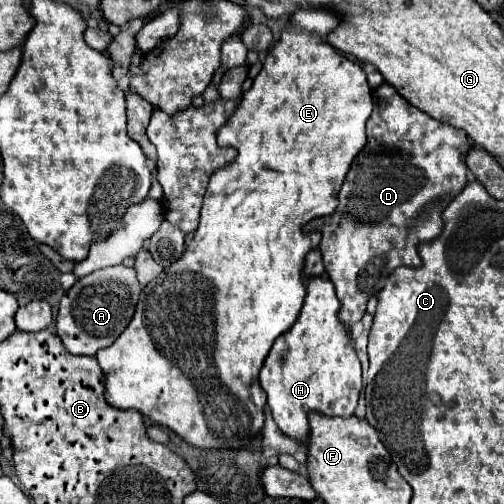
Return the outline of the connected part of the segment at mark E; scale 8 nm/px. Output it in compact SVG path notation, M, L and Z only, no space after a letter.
M298 8L286 28L280 34L280 40L270 48L266 54L264 66L260 74L254 78L254 84L248 92L242 94L236 112L232 118L224 124L224 128L218 132L218 146L220 148L234 148L238 150L236 160L220 168L212 174L208 182L208 190L204 196L204 206L202 206L202 216L200 216L200 226L194 232L192 242L188 244L186 252L182 254L180 260L176 260L170 268L166 268L158 278L154 278L148 286L144 286L134 318L128 324L128 328L116 338L116 342L96 354L98 364L104 372L104 386L106 386L106 402L110 406L116 406L120 410L134 408L140 414L148 416L156 424L164 424L166 428L174 430L180 434L186 442L200 446L200 448L240 448L246 444L252 436L256 436L264 424L264 404L266 404L266 394L258 384L258 372L262 368L264 358L268 356L268 350L272 342L284 334L286 330L292 328L292 324L298 318L298 312L302 308L304 296L306 296L306 284L304 284L304 258L310 250L318 248L320 236L318 234L302 234L300 228L302 224L328 216L336 210L338 206L338 192L340 186L350 170L352 160L356 154L362 150L366 144L366 120L372 114L372 88L366 82L366 74L360 68L358 62L346 58L340 54L336 48L332 48L324 38L340 24L340 14L336 14L330 8Z

